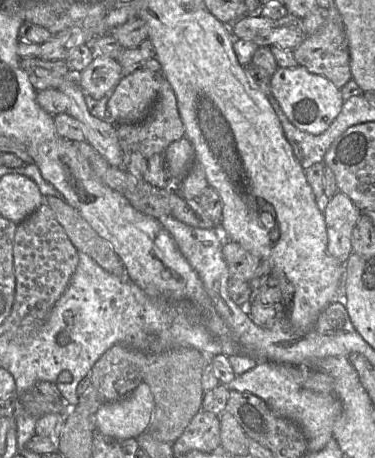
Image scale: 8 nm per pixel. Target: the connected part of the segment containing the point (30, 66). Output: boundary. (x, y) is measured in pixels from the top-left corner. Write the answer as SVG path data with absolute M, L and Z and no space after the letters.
M21 58L20 67L27 73L32 86L37 91L58 89L65 81L79 84L80 73L73 73L65 60L45 61L40 58Z

